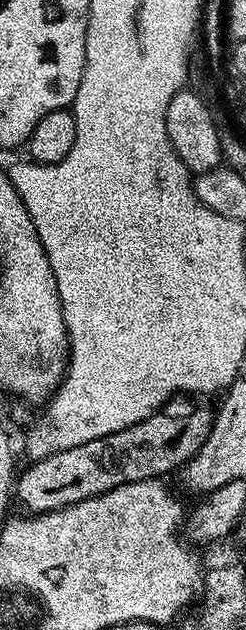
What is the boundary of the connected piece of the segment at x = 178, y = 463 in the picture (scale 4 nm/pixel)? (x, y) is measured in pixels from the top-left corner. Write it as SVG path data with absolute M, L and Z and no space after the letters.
M197 408L186 416L168 416L167 413L159 411L135 426L127 426L127 430L107 434L107 438L95 438L95 442L32 461L28 465L30 468L16 477L16 503L21 503L29 514L50 512L95 498L124 484L176 473L203 446L213 425L214 413L205 408Z

